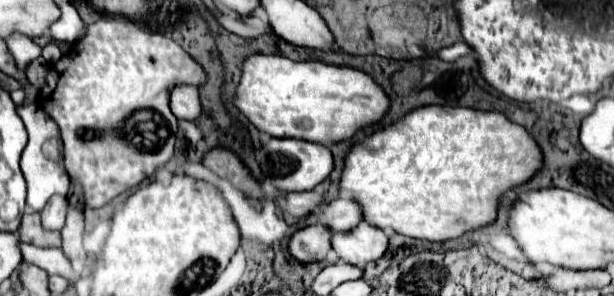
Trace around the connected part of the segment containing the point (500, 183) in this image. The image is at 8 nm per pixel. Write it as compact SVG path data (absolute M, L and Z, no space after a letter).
M421 106L397 122L375 130L345 152L345 168L339 190L351 192L363 210L363 220L381 230L391 228L397 234L445 242L461 234L487 226L497 216L497 200L511 186L527 182L541 168L541 152L535 140L519 124L509 122L499 112L473 108Z

